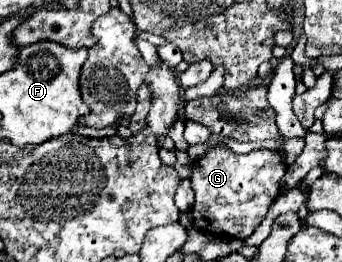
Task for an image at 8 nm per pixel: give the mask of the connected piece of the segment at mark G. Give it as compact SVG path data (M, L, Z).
M224 146L210 148L200 160L192 164L192 190L196 202L192 208L194 226L208 234L232 236L246 240L254 228L264 220L270 204L278 198L280 180L286 174L284 156L280 150L252 150L248 154L234 154Z

